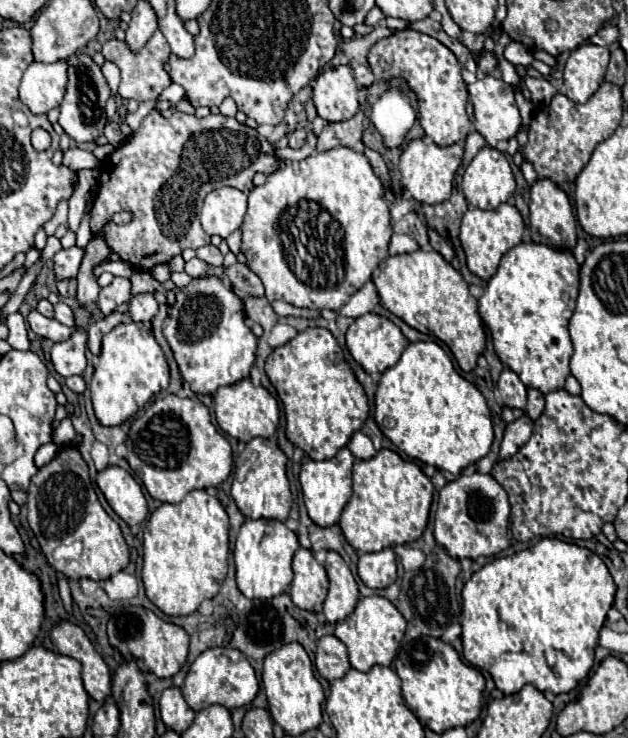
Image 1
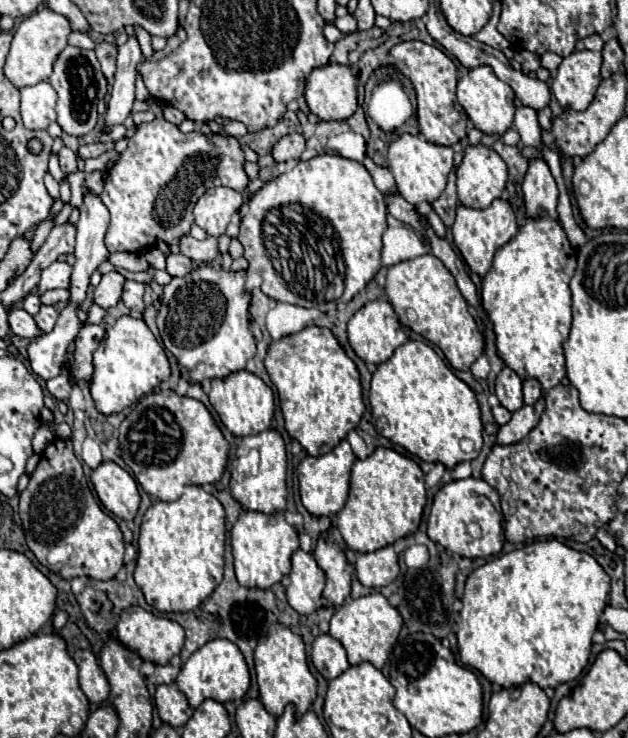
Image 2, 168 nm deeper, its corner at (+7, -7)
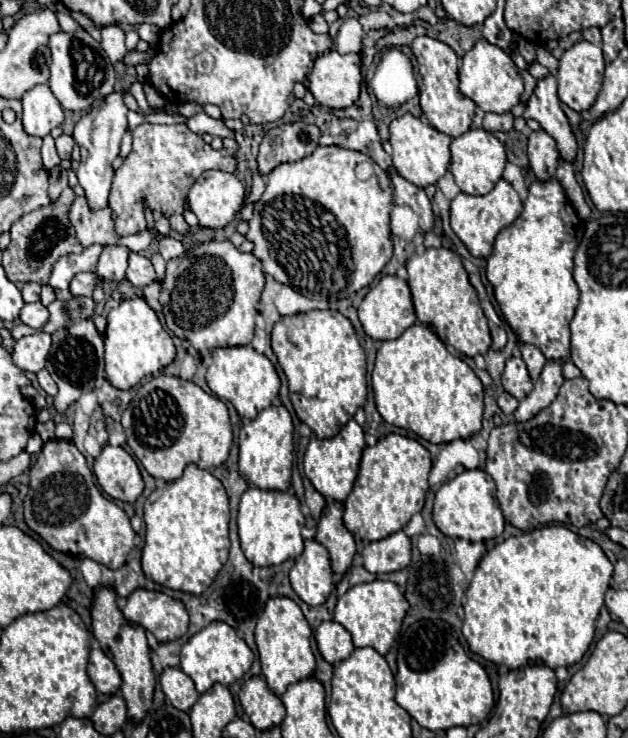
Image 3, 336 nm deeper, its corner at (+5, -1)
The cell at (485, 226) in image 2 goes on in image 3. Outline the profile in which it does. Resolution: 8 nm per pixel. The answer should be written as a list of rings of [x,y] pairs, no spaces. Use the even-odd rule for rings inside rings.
[[[500,178],[494,184],[494,188],[484,196],[470,196],[470,194],[460,192],[450,204],[450,226],[456,232],[456,236],[466,244],[466,248],[470,250],[472,256],[488,258],[488,254],[492,252],[496,234],[504,226],[510,226],[518,218],[520,210],[522,210],[520,196],[516,194],[516,190],[512,188],[510,182]]]

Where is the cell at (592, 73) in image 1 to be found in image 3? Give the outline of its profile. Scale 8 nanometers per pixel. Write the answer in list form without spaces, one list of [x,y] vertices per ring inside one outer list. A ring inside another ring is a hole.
[[[580,40],[560,58],[556,72],[560,100],[576,112],[588,112],[602,88],[602,76],[602,48]]]

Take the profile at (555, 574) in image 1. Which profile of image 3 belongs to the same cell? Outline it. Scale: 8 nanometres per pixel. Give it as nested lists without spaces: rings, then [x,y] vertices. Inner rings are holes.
[[[542,526],[520,536],[510,536],[488,550],[476,568],[466,590],[462,634],[474,654],[498,666],[508,666],[510,670],[536,662],[546,664],[548,668],[572,666],[592,644],[596,618],[604,604],[612,570],[612,562],[596,542],[578,536],[564,526]]]

